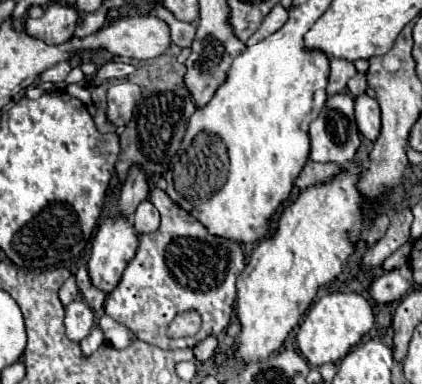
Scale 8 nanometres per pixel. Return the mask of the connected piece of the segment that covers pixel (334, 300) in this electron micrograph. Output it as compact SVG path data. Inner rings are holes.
M329 293L321 297L305 315L297 331L297 345L309 365L325 365L341 361L353 345L357 345L363 335L373 327L373 311L367 299L357 293Z

